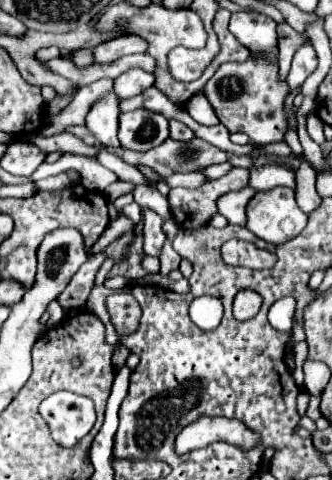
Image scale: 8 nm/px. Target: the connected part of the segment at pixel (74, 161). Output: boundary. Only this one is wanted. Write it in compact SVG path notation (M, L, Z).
M63 154L55 163L43 163L30 177L33 182L36 182L49 176L55 176L59 172L67 172L67 170L77 170L83 176L83 186L87 190L95 190L95 192L103 192L111 182L117 180L117 176L111 170L103 168L97 160L77 156L77 154Z

